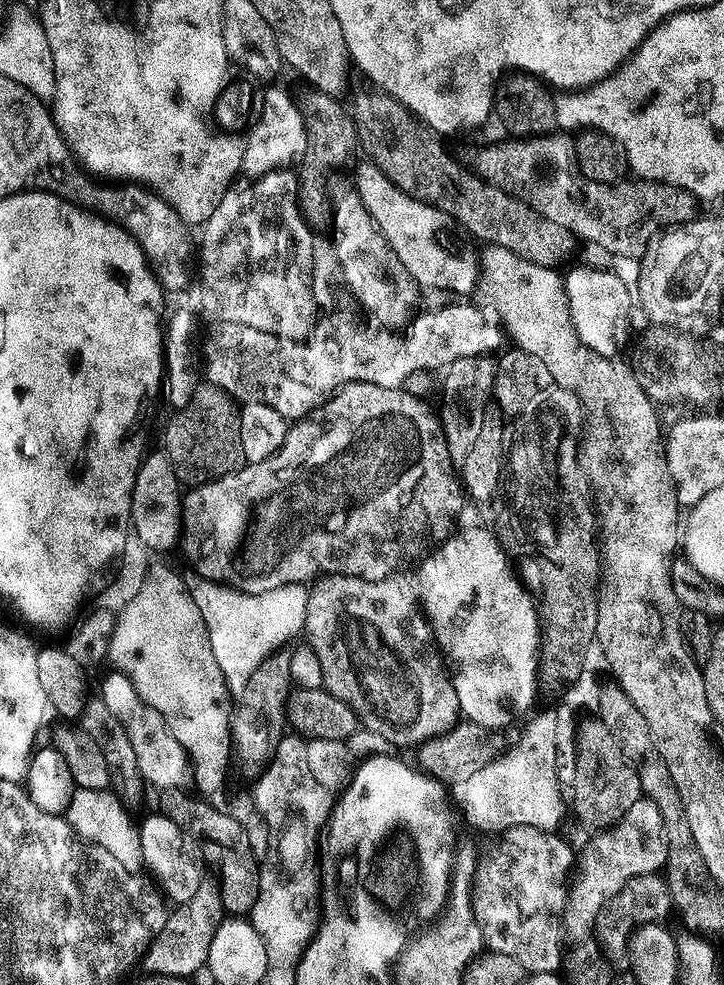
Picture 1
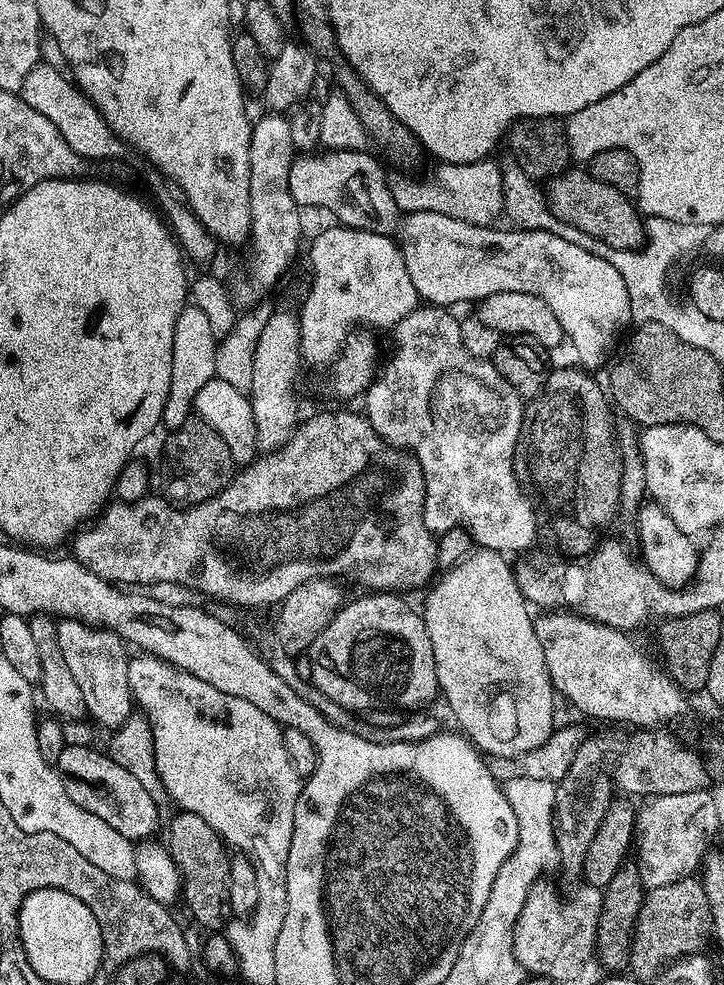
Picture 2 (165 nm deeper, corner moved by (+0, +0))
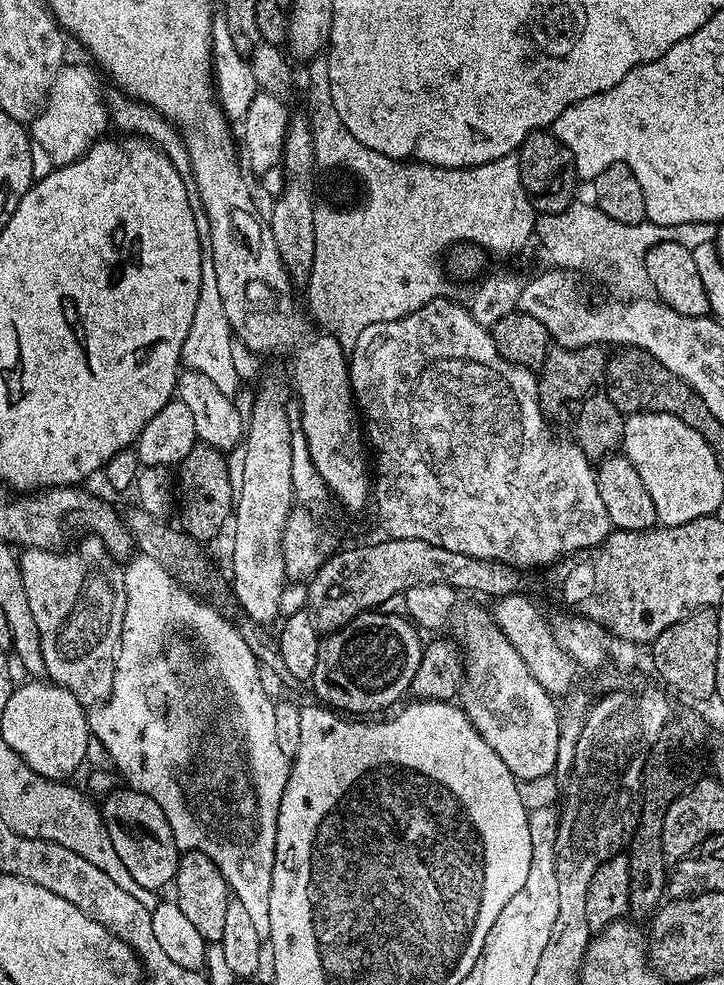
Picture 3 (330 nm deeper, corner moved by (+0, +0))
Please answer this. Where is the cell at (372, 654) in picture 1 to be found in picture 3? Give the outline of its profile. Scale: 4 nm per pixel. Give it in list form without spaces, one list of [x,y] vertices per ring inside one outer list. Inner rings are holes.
[[[388,610],[363,612],[344,628],[327,633],[321,639],[318,664],[310,681],[310,687],[316,691],[315,699],[321,705],[340,714],[364,714],[360,712],[380,712],[383,708],[390,707],[395,700],[405,699],[404,692],[406,696],[418,674],[418,662],[422,662],[424,644],[420,640],[421,633],[411,620],[386,611]]]

